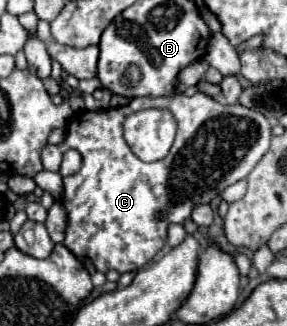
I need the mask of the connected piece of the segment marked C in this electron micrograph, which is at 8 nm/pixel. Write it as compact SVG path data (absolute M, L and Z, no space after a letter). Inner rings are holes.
M195 92L193 96L179 94L175 98L135 98L123 108L75 112L67 126L65 140L57 146L45 146L41 154L43 168L53 172L59 172L61 156L69 148L79 150L83 156L81 170L73 176L63 178L63 208L67 212L67 230L63 244L75 256L91 258L97 272L135 272L151 262L153 256L167 244L167 230L171 224L183 224L191 216L191 210L195 206L209 204L213 198L221 196L227 186L245 178L269 150L269 142L271 124L261 112L245 108L241 104L221 104L211 96L205 96L203 92ZM147 108L167 108L177 120L175 146L171 146L169 154L163 160L151 164L139 160L123 138L123 120Z

